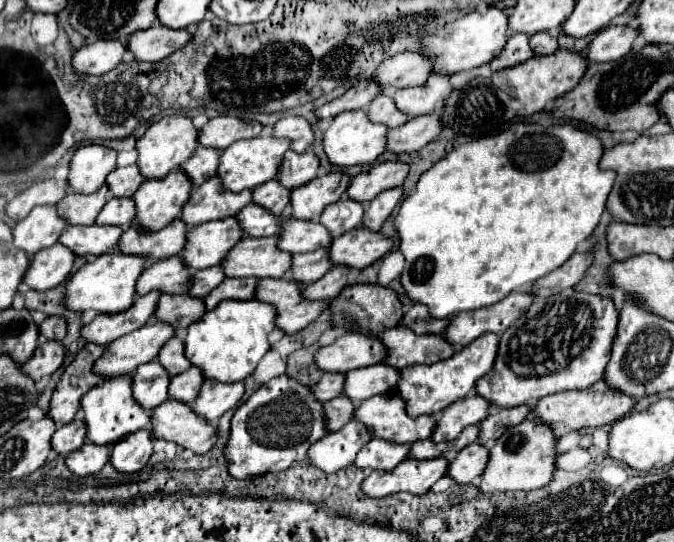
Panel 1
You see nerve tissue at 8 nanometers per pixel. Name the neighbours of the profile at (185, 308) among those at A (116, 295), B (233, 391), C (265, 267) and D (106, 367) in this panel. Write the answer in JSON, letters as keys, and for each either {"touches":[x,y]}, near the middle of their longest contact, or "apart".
{"A":"apart","B":"apart","C":"apart","D":{"touches":[167,322]}}

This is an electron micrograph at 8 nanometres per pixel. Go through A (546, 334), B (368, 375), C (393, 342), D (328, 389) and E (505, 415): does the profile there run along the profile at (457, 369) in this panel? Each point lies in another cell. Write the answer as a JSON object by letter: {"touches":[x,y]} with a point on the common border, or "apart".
{"A":{"touches":[492,365]},"B":{"touches":[398,380]},"C":{"touches":[428,364]},"D":"apart","E":"apart"}

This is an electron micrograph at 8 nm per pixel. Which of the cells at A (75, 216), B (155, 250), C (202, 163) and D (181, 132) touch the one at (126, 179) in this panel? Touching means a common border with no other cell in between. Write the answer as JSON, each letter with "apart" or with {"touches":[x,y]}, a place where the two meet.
{"A":{"touches":[108,188]},"B":"apart","C":"apart","D":{"touches":[140,170]}}

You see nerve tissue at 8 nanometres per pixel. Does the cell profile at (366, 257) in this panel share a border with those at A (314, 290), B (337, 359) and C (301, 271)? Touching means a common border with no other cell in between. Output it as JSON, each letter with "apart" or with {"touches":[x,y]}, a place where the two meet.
{"A":{"touches":[342,264]},"B":"apart","C":{"touches":[329,257]}}

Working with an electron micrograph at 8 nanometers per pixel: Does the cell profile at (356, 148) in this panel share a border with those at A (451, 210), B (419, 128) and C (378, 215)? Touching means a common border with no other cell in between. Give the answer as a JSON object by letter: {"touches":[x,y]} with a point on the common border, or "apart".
{"A":"apart","B":{"touches":[386,138]},"C":"apart"}

